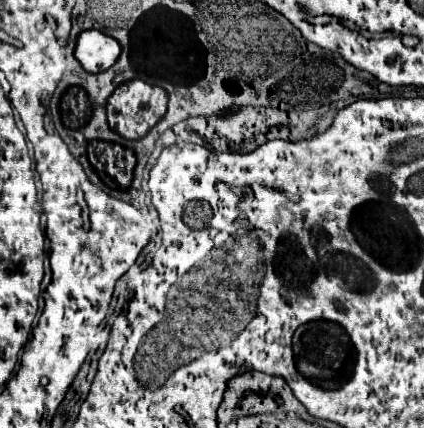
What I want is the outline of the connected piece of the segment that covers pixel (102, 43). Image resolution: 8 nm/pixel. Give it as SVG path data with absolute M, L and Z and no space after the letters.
M95 29L79 33L75 43L75 59L87 73L101 73L109 69L117 61L119 53L121 45L113 37Z

